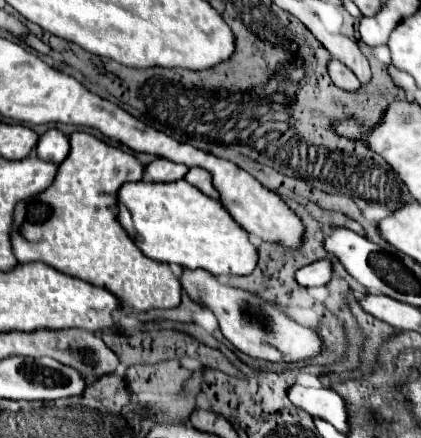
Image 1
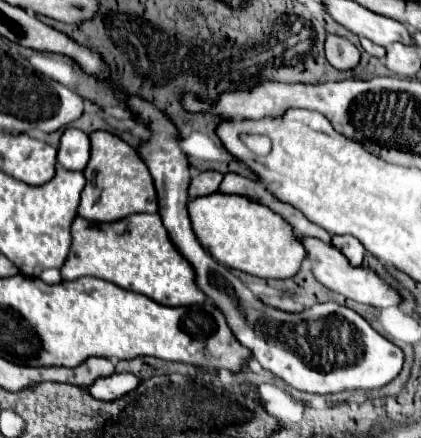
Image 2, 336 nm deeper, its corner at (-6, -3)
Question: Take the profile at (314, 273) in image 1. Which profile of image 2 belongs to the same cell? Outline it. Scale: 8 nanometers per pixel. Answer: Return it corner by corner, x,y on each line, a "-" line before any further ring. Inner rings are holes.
332,236
332,246
338,248
352,266
360,266
362,264
362,256
364,256
364,246
360,246
360,242
352,236

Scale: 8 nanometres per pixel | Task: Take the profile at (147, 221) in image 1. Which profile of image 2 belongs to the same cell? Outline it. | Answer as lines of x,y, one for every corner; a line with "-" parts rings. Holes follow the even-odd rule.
220,192
200,196
188,204
188,214
200,246
228,268
258,278
292,278
306,256
304,246
294,236
288,222
264,204
248,200
246,196

